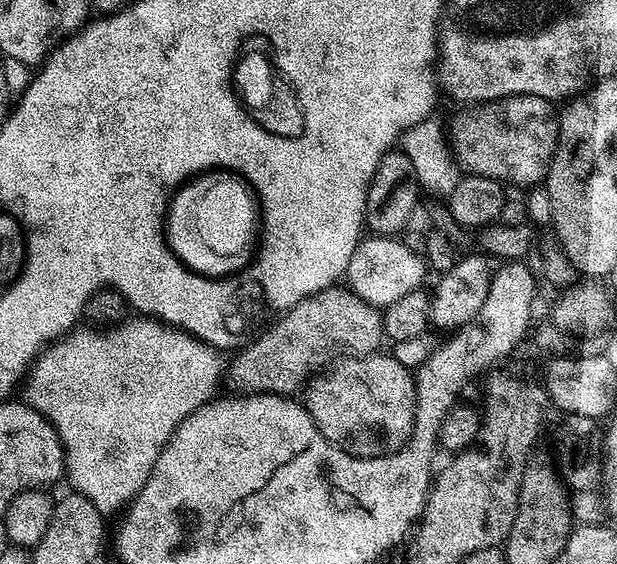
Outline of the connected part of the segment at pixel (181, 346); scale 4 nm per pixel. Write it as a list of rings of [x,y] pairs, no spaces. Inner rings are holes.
[[[140,321],[135,327],[134,324],[125,322],[123,325],[116,325],[111,328],[109,335],[99,335],[96,331],[80,331],[73,330],[66,335],[60,342],[53,344],[47,348],[47,351],[39,358],[38,364],[35,366],[34,372],[36,376],[32,379],[32,399],[31,406],[35,407],[51,421],[52,427],[55,428],[60,440],[64,443],[64,458],[66,460],[66,479],[72,482],[77,492],[85,495],[90,501],[94,501],[94,505],[100,510],[101,515],[111,517],[115,511],[123,512],[125,508],[132,503],[136,494],[146,485],[146,481],[150,477],[150,473],[154,469],[154,465],[158,461],[158,457],[162,453],[162,449],[170,441],[170,437],[175,433],[176,426],[186,417],[190,417],[190,413],[198,410],[203,403],[209,402],[217,394],[216,386],[222,383],[222,363],[220,367],[220,359],[217,350],[209,347],[207,344],[195,340],[190,335],[185,335],[178,329],[160,324],[156,321]]]

